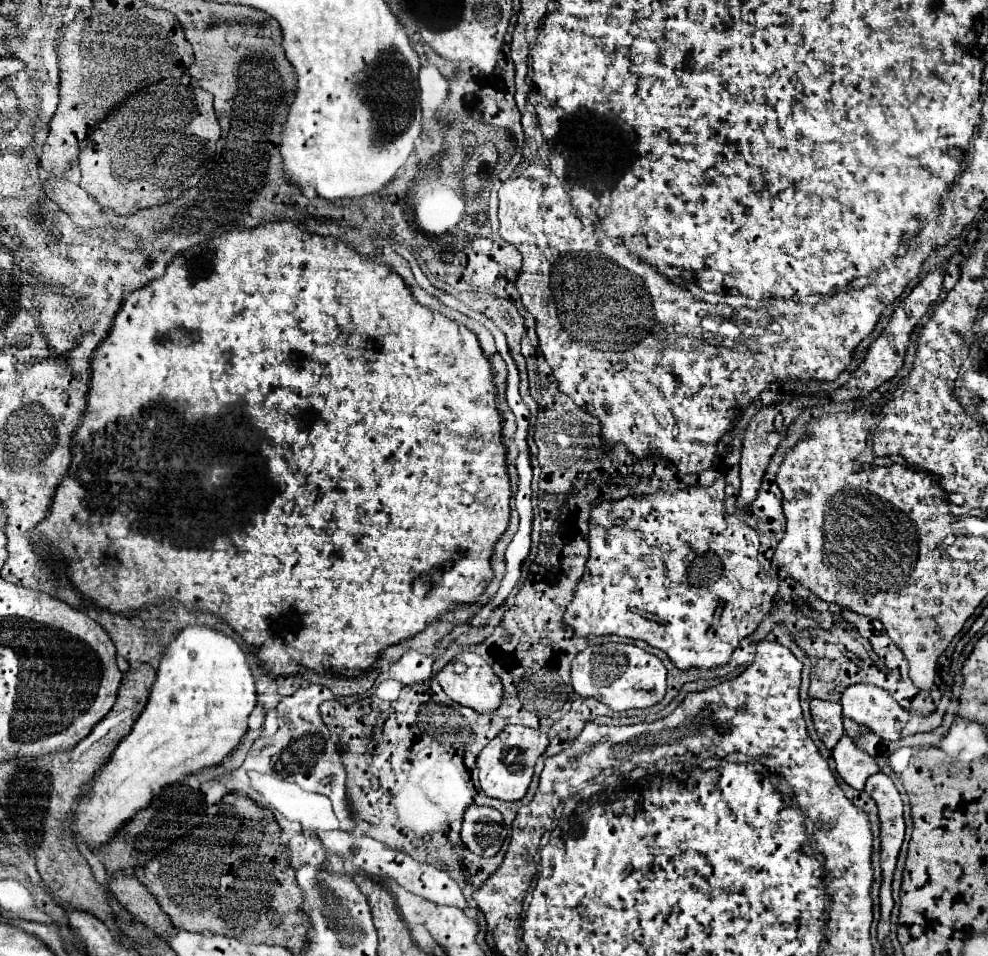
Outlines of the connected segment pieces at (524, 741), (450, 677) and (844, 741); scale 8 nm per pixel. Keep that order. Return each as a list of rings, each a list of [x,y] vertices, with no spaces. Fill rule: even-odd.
[[[506,725],[500,735],[496,735],[484,751],[478,755],[478,771],[480,771],[480,787],[488,797],[502,801],[518,801],[526,795],[526,789],[532,781],[534,763],[548,747],[548,737],[540,729],[524,727],[524,725]]]
[[[460,653],[456,657],[456,661],[450,661],[448,665],[444,665],[440,669],[440,673],[436,675],[436,681],[440,683],[440,687],[444,689],[444,693],[452,701],[456,701],[456,703],[460,703],[464,707],[470,707],[470,709],[474,709],[478,713],[490,713],[492,709],[496,709],[500,705],[500,699],[502,699],[500,679],[496,677],[496,673],[492,673],[492,667],[482,657],[478,657],[476,653]],[[456,663],[464,667],[462,673],[458,671]]]
[[[844,735],[836,743],[836,747],[832,749],[832,757],[836,761],[836,771],[840,773],[840,777],[854,789],[864,789],[866,779],[880,771],[878,763],[868,753],[858,749],[848,735]]]

